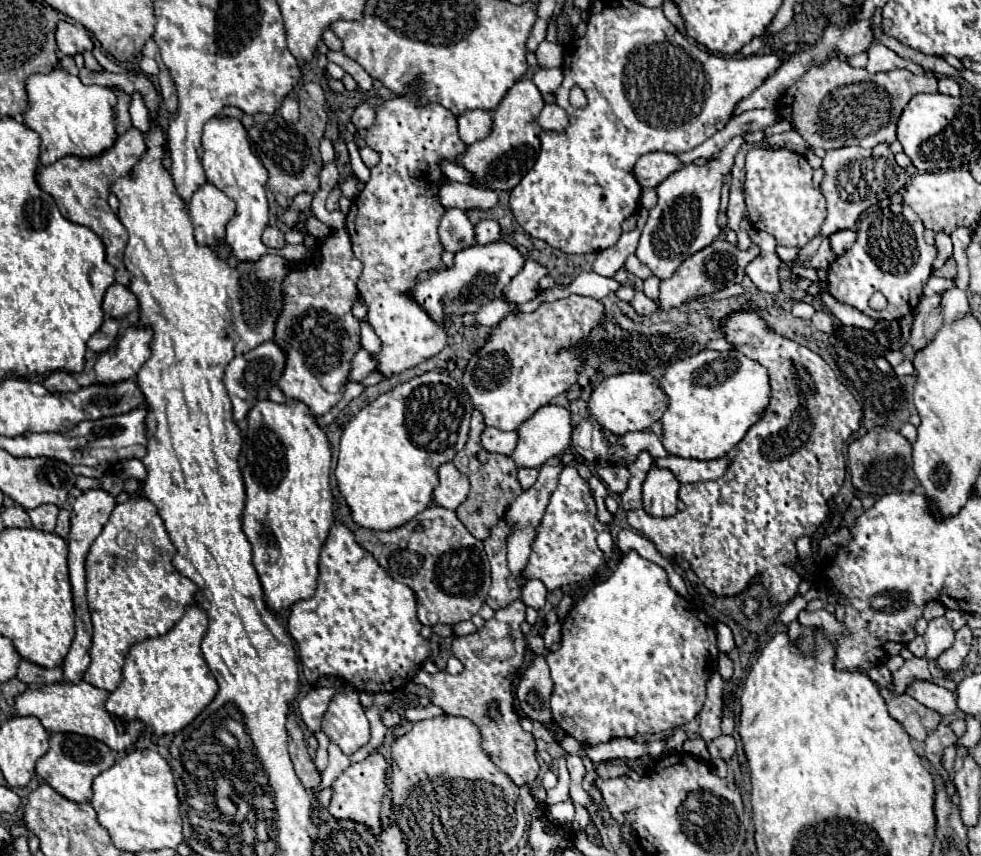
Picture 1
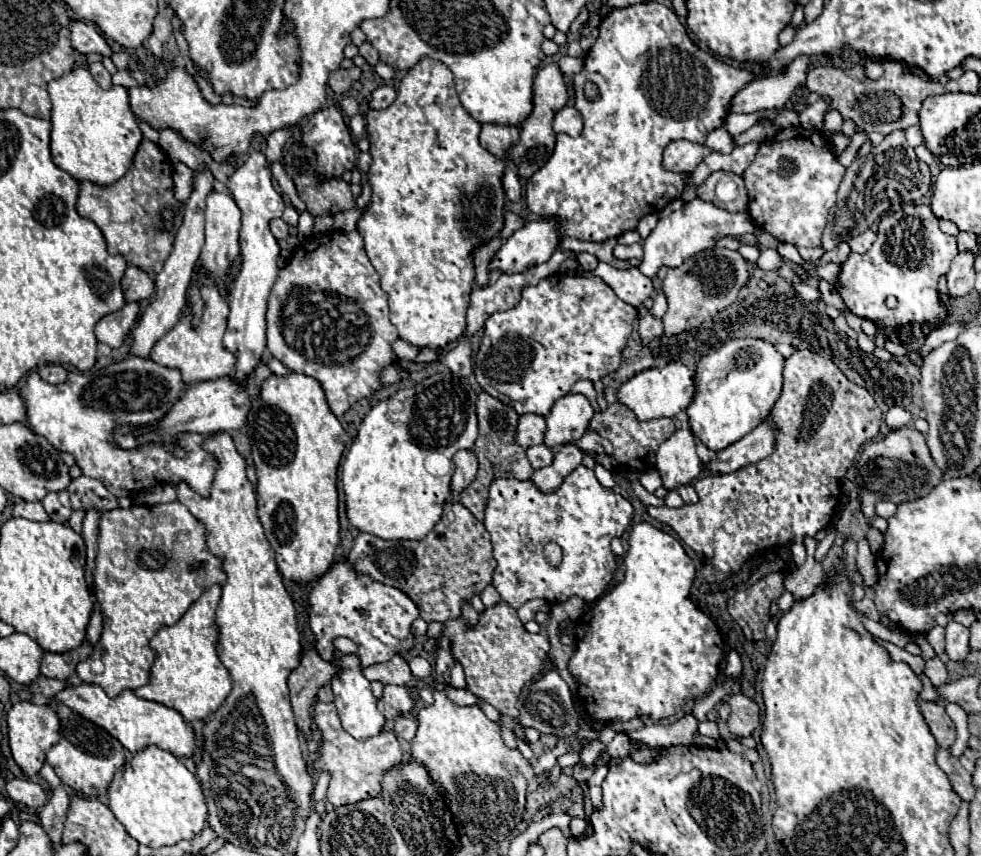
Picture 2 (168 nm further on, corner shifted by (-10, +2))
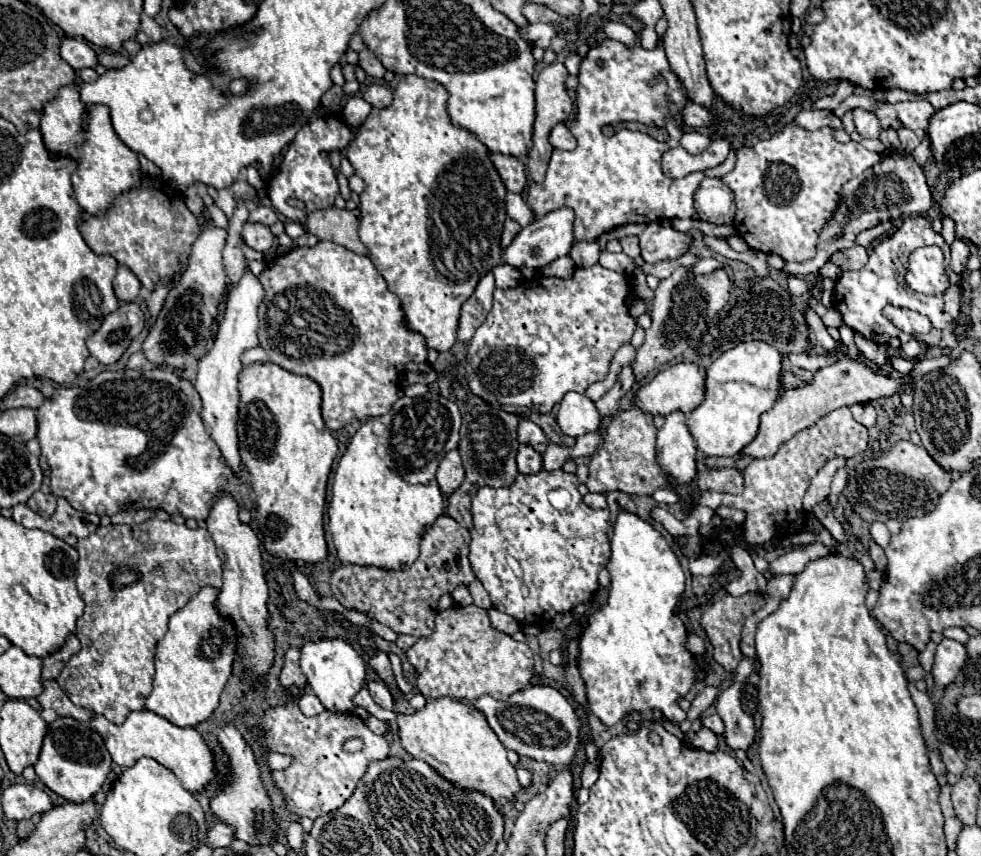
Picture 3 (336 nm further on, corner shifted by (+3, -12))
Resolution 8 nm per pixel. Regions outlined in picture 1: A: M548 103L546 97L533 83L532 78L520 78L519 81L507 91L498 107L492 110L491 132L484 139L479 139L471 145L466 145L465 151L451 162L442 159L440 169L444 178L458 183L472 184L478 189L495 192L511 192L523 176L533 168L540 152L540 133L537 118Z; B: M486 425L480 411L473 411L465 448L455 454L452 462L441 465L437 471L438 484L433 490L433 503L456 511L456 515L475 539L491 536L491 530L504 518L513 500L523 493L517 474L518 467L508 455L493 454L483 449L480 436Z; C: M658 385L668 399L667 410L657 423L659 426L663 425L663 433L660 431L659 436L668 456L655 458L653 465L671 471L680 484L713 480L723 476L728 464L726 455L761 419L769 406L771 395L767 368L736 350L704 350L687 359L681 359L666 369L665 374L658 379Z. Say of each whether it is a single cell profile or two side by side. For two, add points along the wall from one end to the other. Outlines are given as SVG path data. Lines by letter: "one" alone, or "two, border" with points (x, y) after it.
A: two, border (455, 163), (459, 164), (470, 175), (472, 183)
B: two, border (452, 461), (452, 464), (468, 479), (469, 483), (467, 496), (456, 510)
C: two, border (668, 455), (693, 457), (698, 460), (725, 456)

